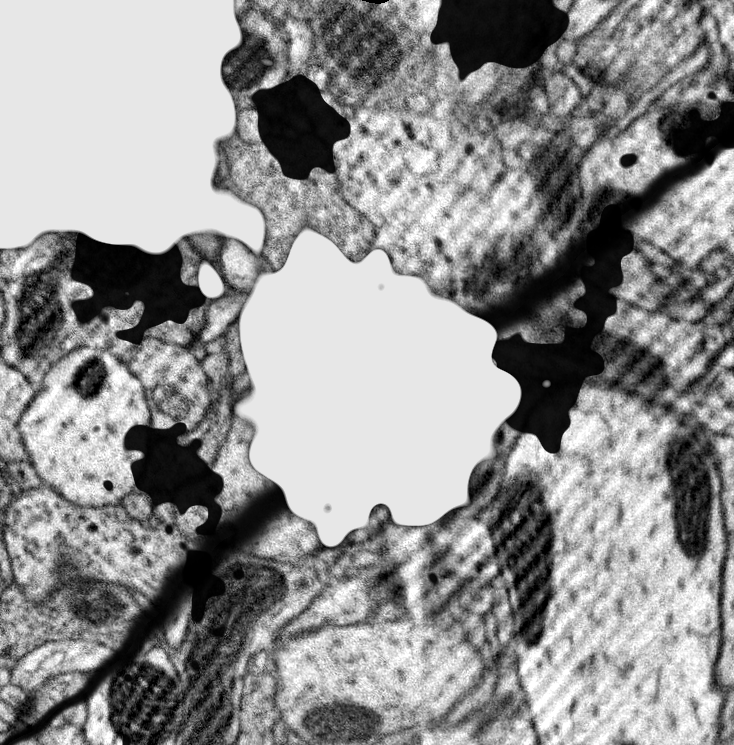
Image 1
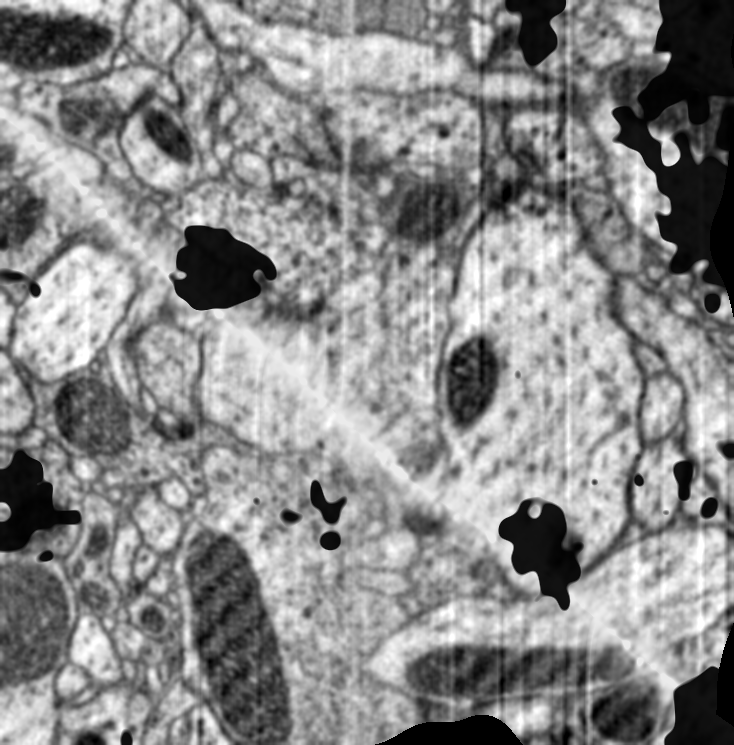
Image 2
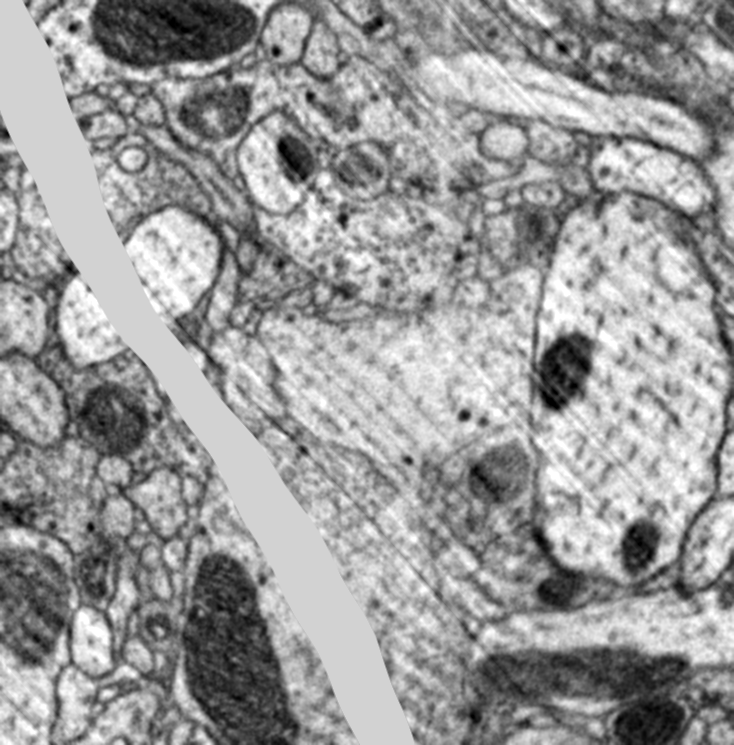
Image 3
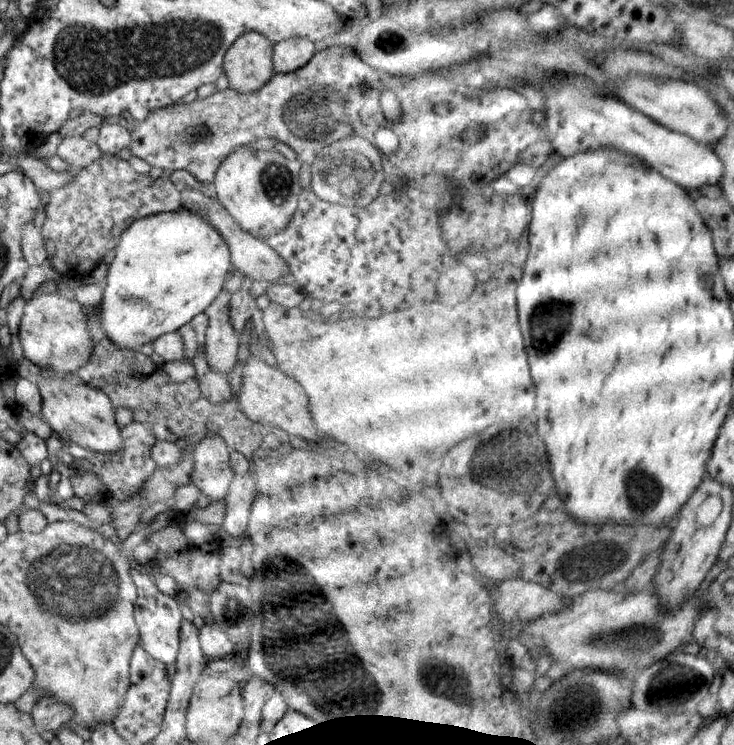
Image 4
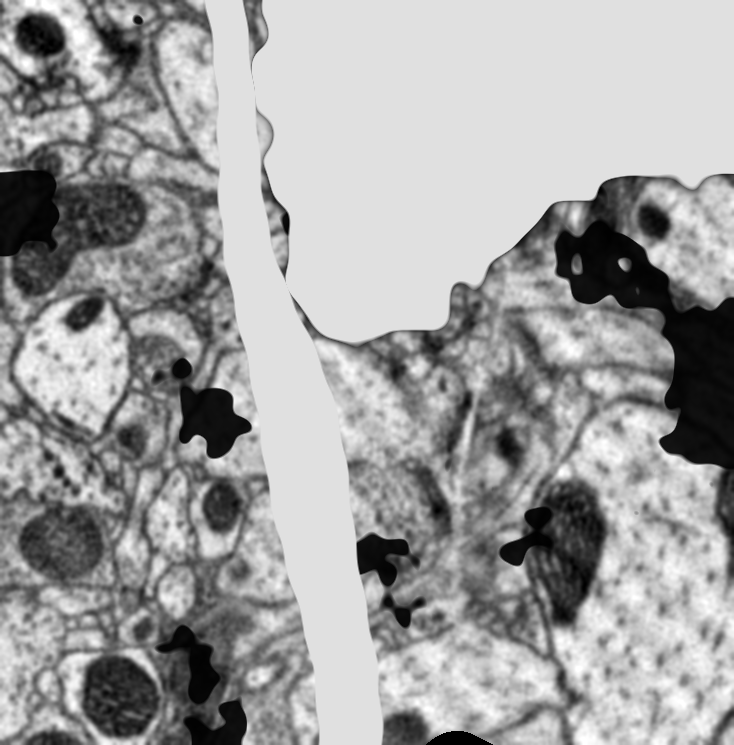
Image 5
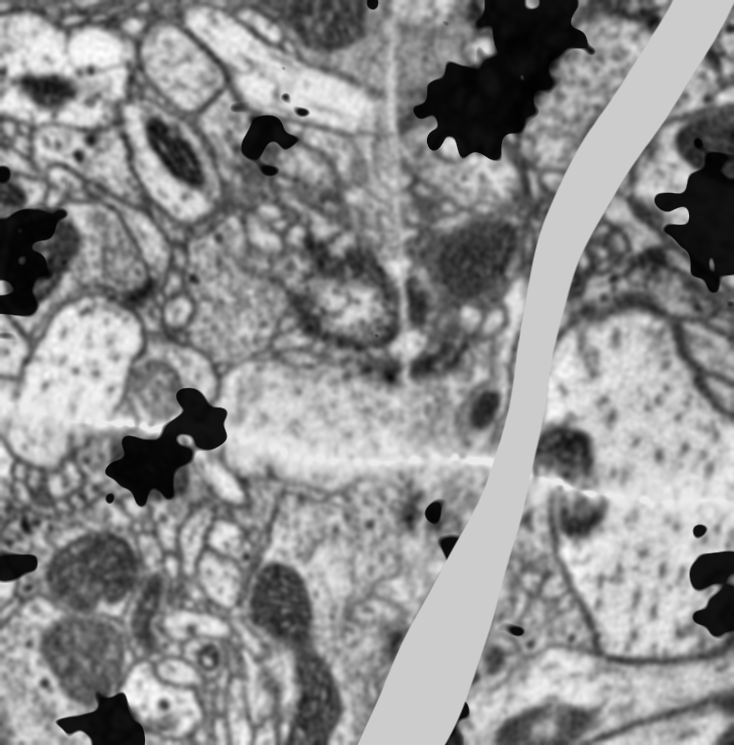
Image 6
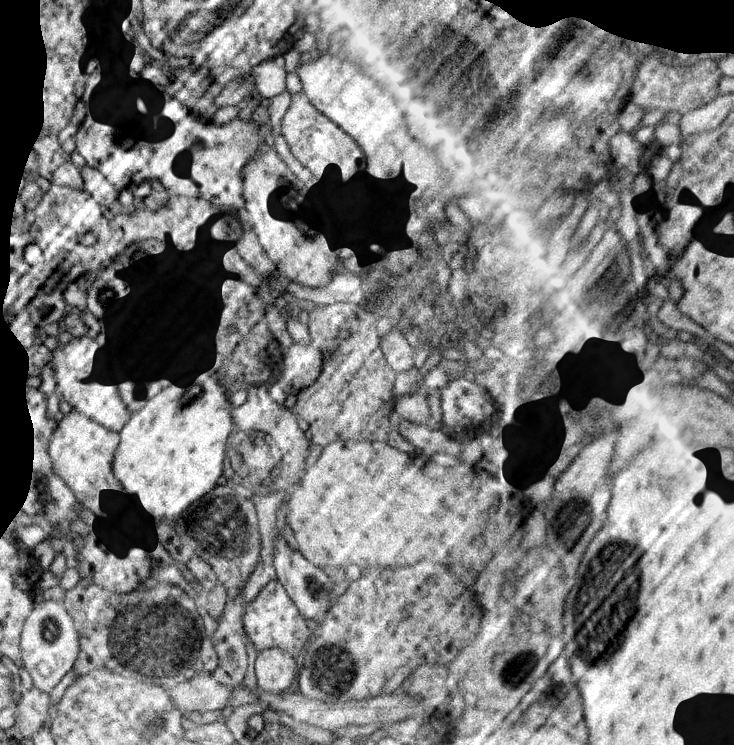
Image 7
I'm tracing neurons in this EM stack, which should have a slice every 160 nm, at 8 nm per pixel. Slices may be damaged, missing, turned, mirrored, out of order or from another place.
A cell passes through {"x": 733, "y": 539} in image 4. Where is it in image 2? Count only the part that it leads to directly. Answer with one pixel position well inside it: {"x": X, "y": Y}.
{"x": 702, "y": 494}

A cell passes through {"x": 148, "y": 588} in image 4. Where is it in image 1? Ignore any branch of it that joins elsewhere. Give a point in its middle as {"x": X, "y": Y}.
{"x": 135, "y": 712}

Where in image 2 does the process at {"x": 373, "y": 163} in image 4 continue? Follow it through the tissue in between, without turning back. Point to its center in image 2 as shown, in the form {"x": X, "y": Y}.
{"x": 251, "y": 170}

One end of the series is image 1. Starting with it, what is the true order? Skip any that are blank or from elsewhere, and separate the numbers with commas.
1, 5, 7, 6, 2, 3, 4

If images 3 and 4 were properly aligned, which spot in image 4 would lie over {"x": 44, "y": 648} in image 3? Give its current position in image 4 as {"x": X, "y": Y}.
{"x": 109, "y": 639}

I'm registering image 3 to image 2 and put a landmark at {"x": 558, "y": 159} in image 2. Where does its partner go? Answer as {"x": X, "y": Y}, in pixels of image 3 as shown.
{"x": 646, "y": 186}

